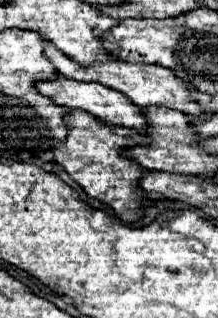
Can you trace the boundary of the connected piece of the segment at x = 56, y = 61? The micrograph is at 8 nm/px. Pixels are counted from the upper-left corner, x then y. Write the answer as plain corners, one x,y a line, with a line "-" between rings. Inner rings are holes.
46,42
44,54
54,64
54,68
56,68
56,72
60,76
82,80
82,82
100,82
100,84
104,84
104,86
108,86
112,90
118,90
118,92
126,94
140,108
146,108
146,106
166,106
166,108
182,110
184,114
202,116
200,106
188,94
188,90
192,86
188,82
184,82
184,80
178,80
174,76
174,72
170,72
168,68
154,66
154,64
130,64
130,62
120,62
120,60
106,60
106,62
94,62
90,66
80,66
78,62
74,62
66,54
62,54
52,42

